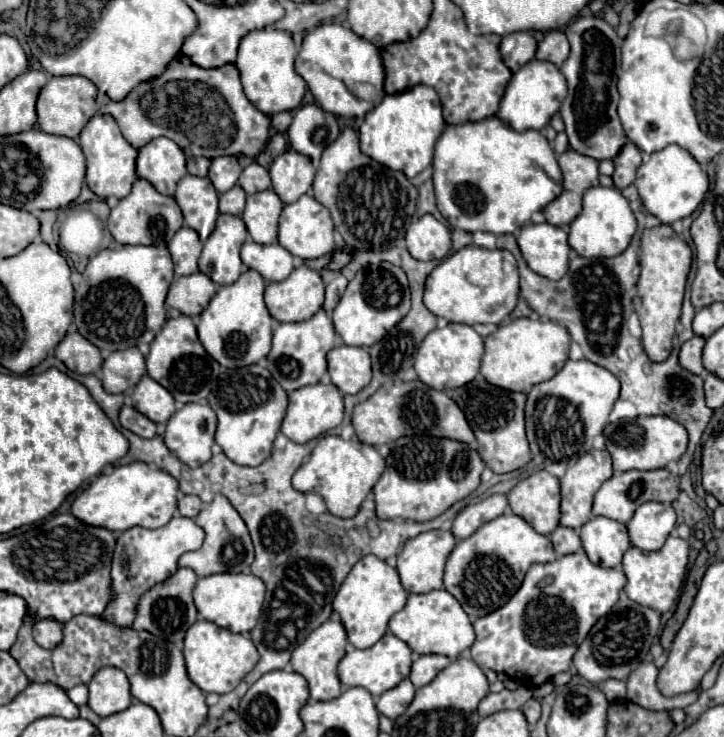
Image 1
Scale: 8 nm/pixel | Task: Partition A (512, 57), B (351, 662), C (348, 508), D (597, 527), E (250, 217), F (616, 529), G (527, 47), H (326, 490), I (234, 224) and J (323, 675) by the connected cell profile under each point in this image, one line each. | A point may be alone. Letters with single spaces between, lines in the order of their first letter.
A G
B
C H
D F
E
I
J

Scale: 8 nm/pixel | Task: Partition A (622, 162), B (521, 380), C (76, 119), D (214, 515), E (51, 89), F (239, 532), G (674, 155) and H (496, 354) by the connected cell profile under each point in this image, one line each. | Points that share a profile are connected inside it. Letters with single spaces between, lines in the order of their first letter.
A
B H
C E
D F
G

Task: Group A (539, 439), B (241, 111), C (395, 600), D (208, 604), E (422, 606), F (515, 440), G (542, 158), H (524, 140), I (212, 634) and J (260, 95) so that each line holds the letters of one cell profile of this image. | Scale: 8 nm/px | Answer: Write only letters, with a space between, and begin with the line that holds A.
A
B
C
D
E
F
G H
I
J

